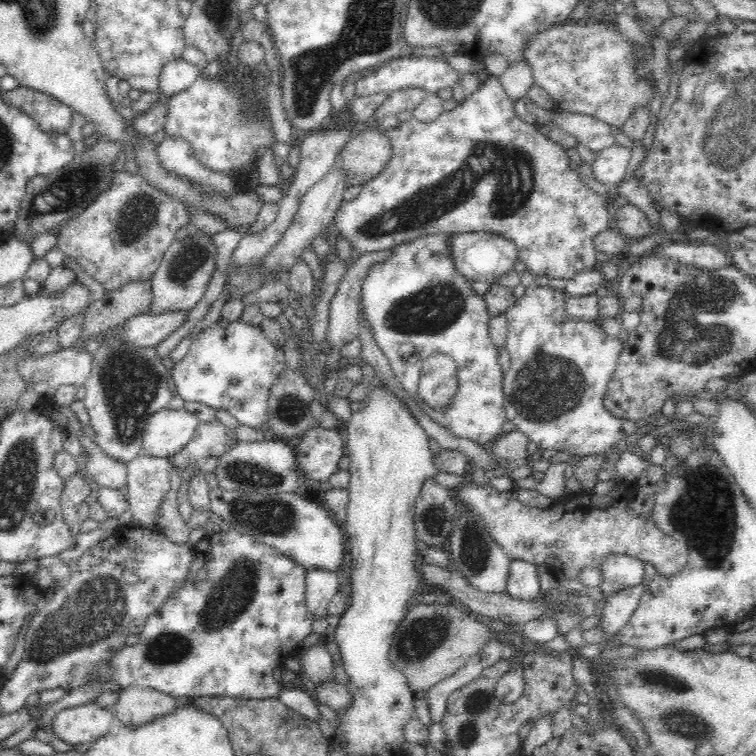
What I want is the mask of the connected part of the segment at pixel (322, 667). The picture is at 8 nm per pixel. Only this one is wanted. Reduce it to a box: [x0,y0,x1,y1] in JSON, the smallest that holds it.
[302,640,335,685]

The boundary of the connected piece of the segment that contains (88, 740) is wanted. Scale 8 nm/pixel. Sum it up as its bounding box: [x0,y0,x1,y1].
[52,700,118,746]

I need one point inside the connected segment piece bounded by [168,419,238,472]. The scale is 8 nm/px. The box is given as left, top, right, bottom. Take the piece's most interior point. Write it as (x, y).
(211, 440)

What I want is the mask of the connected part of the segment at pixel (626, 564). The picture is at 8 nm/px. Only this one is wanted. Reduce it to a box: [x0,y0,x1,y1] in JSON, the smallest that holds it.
[599,555,644,598]

